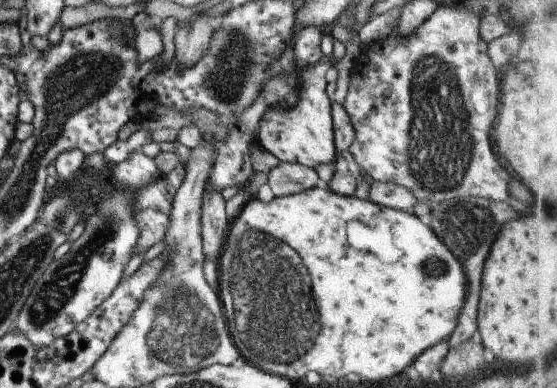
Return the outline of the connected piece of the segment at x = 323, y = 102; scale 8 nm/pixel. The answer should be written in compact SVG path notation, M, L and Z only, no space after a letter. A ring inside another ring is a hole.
M322 57L317 64L299 71L299 82L295 83L295 97L299 100L294 107L269 109L260 120L258 138L261 146L272 154L279 163L297 163L312 169L320 164L333 164L336 150L331 126L331 103L326 95L325 72L332 60Z

